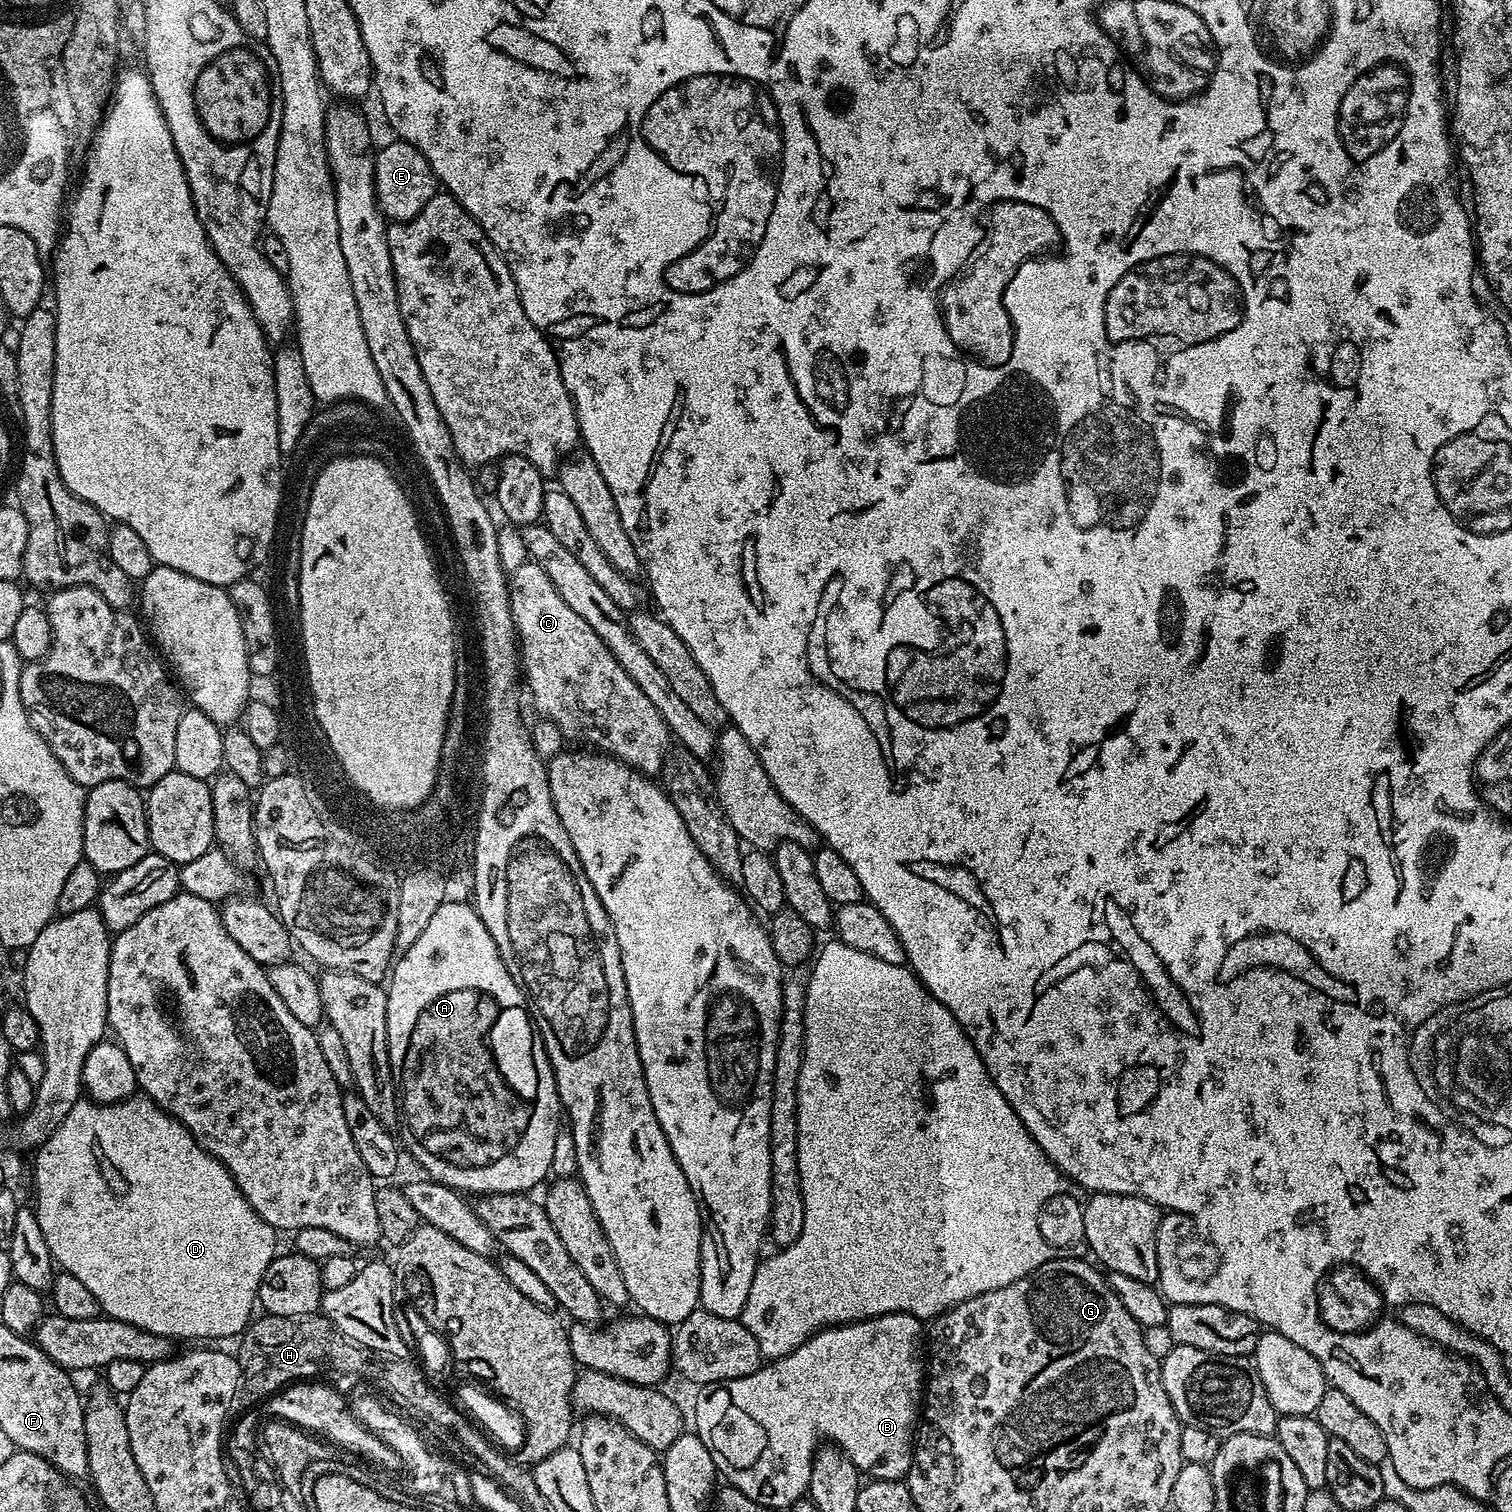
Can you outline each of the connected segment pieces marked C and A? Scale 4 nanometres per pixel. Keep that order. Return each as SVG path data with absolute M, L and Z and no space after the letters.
M534 562L527 563L511 569L508 593L520 649L522 680L523 683L528 683L528 688L532 691L532 704L540 711L537 713L543 719L554 721L558 730L562 730L569 741L581 740L584 743L581 745L613 756L649 778L655 777L663 769L670 752L670 733L666 722L660 719L658 710L650 706L650 698L646 698L646 694L638 690L634 678L630 678L630 674L626 674L626 670L618 666L606 642L594 630L590 630L588 623L576 611L570 610L570 605L562 599L562 594L554 590L554 582L546 578L546 570L542 570L542 566Z
M449 899L438 910L434 910L434 918L422 930L422 938L410 946L395 961L386 984L388 994L388 1049L390 1050L390 1066L392 1077L396 1083L398 1112L402 1124L408 1127L410 1135L416 1139L412 1148L412 1156L425 1168L427 1179L437 1180L447 1188L455 1188L461 1194L487 1194L489 1192L527 1193L545 1175L549 1175L554 1158L554 1138L562 1126L562 1105L556 1089L556 1075L552 1073L552 1063L544 1049L543 1040L538 1038L537 1029L532 1029L532 1020L528 1017L529 1005L526 993L506 970L506 962L502 962L498 946L486 930L482 918L471 903L459 904Z

